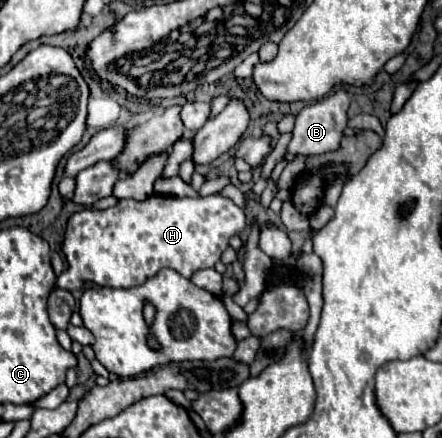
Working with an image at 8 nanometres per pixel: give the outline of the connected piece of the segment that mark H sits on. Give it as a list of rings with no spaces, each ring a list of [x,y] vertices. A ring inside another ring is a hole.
[[[150,195],[144,201],[120,199],[104,211],[84,209],[74,213],[66,225],[60,249],[66,255],[68,271],[56,279],[56,285],[68,291],[82,289],[84,283],[136,287],[166,267],[178,271],[182,277],[192,277],[198,269],[214,267],[228,247],[228,239],[240,235],[244,227],[244,211],[222,195],[200,199]]]

